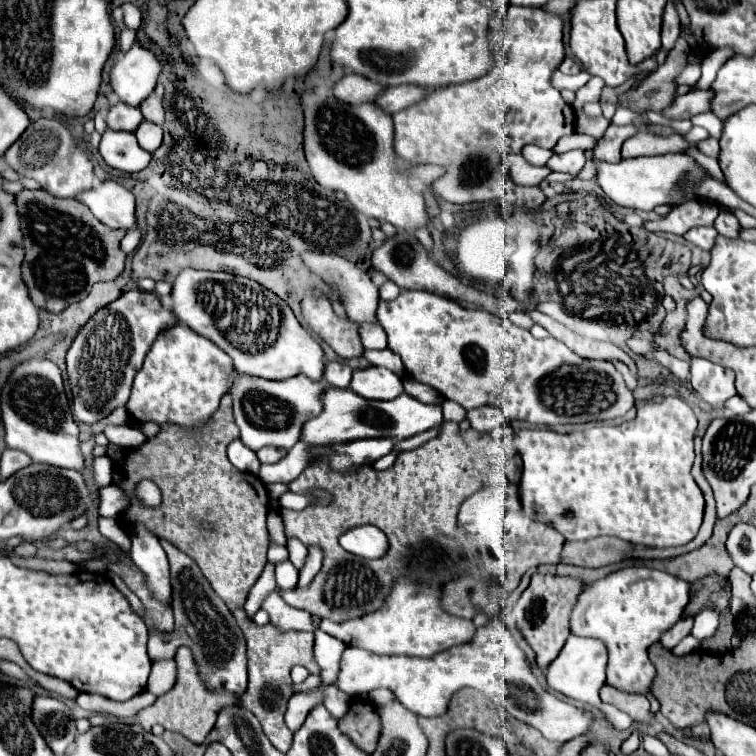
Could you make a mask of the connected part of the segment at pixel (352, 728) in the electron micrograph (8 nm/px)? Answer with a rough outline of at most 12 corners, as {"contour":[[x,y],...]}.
{"contour":[[352,698],[338,728],[370,754],[380,722],[368,700]]}

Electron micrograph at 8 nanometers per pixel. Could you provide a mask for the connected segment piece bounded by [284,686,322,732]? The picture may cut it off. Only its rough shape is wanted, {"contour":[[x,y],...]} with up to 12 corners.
{"contour":[[320,690],[290,698],[286,726],[290,732],[302,726],[310,708],[322,702]]}

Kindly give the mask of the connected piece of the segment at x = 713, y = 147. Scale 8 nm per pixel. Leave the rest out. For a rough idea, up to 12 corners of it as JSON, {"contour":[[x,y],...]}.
{"contour":[[716,138],[702,140],[700,152],[718,158],[720,144]]}

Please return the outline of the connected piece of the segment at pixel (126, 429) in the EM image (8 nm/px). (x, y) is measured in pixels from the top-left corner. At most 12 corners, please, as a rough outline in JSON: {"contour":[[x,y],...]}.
{"contour":[[108,426],[110,444],[136,448],[143,433],[134,426]]}

